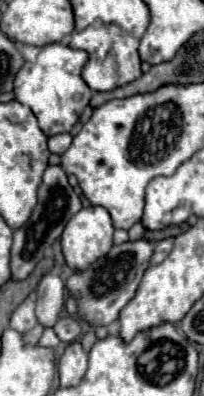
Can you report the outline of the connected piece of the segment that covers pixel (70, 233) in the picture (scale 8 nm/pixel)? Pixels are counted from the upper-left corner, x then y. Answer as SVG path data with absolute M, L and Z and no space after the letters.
M86 207L78 211L62 233L62 253L66 263L82 271L98 257L104 257L112 247L114 227L110 213L102 207Z

